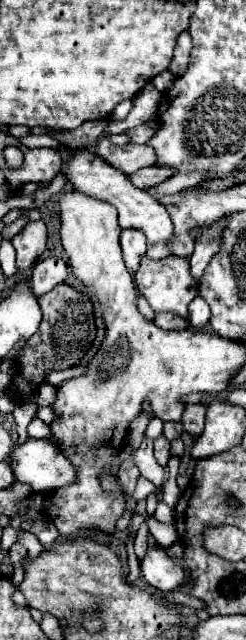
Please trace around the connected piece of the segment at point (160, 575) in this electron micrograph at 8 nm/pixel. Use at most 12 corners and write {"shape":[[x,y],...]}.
{"shape":[[162,548],[140,560],[142,578],[172,590],[188,576]]}

